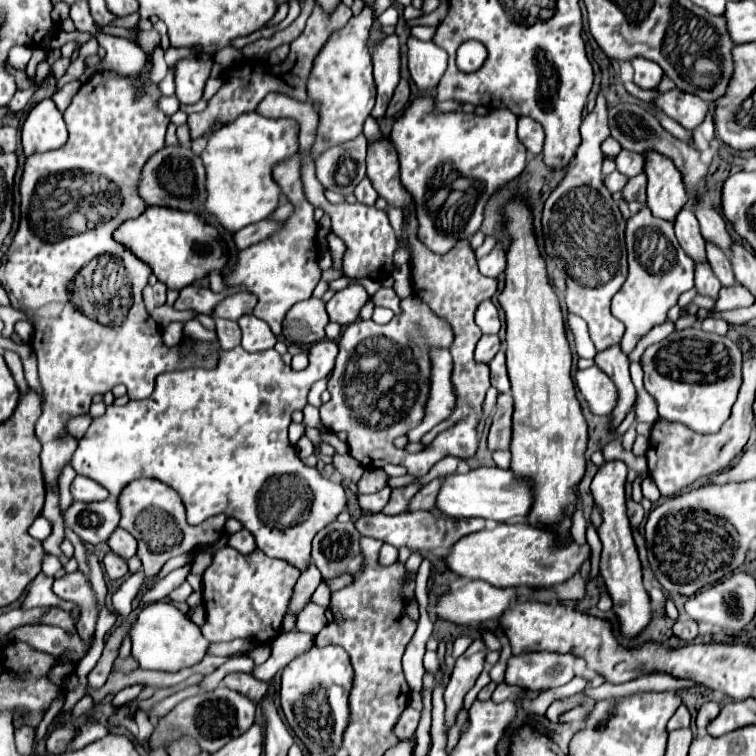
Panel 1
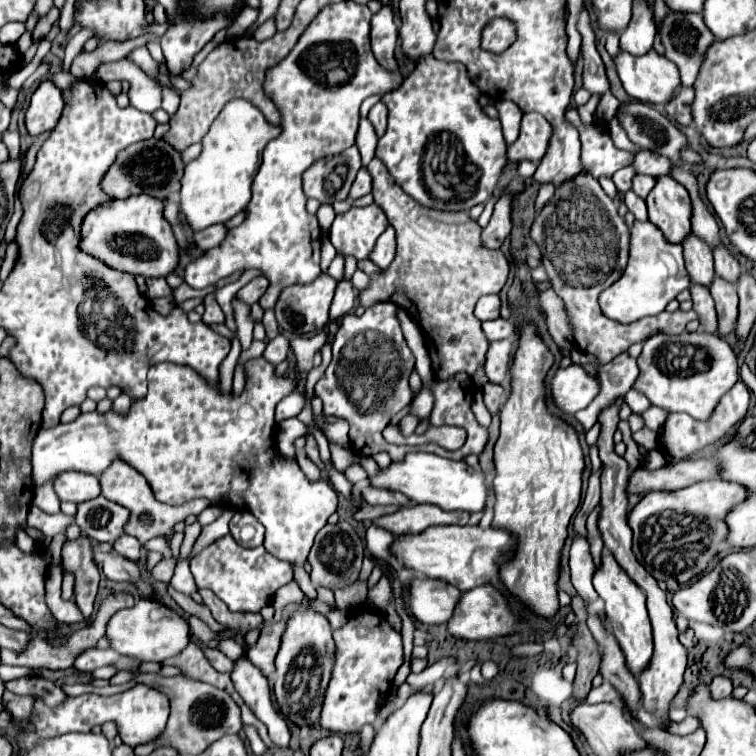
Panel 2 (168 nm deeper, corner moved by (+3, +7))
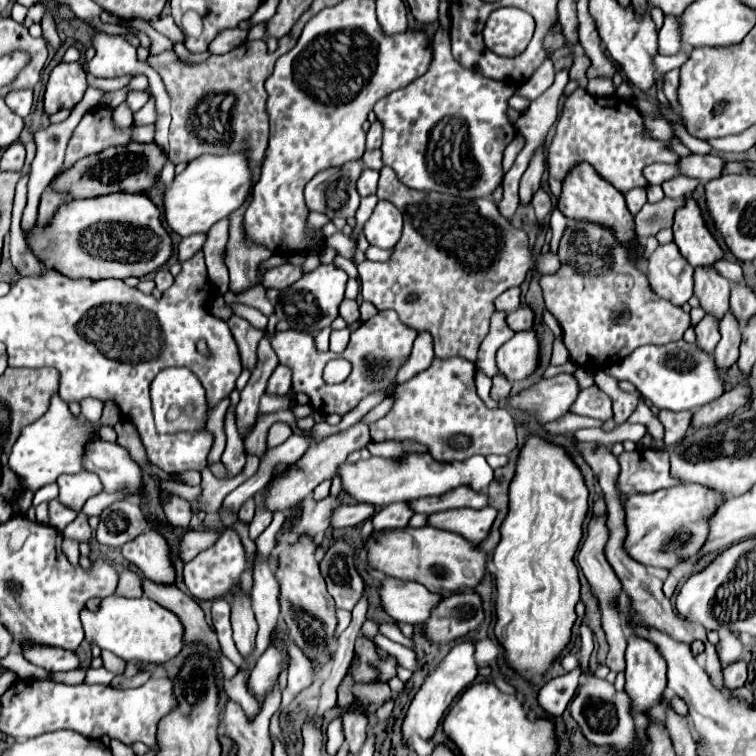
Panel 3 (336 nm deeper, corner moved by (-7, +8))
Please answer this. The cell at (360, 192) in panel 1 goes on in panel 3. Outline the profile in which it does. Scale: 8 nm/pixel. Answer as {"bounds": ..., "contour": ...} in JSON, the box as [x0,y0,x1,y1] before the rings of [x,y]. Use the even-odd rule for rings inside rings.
{"bounds":[358,169,380,197],"contour":[[[364,169],[364,171],[362,171],[362,175],[360,175],[360,179],[358,179],[358,193],[360,193],[362,197],[376,193],[378,177],[380,177],[380,175],[378,175],[378,171]]]}

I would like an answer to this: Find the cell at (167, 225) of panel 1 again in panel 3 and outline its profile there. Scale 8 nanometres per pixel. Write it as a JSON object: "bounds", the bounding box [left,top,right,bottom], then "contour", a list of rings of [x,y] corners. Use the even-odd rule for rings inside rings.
{"bounds":[26,193,172,279],"contour":[[[112,193],[96,199],[74,199],[56,211],[48,223],[36,223],[26,235],[28,247],[46,269],[64,273],[70,279],[126,279],[144,277],[162,267],[172,255],[172,239],[160,221],[160,209],[142,193]]]}

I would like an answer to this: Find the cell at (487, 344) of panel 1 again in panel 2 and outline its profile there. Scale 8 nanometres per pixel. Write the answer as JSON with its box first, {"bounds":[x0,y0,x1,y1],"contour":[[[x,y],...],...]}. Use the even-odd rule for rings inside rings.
{"bounds":[482,318,514,342],"contour":[[[496,318],[496,320],[488,320],[488,322],[482,322],[482,330],[486,334],[486,338],[490,342],[496,342],[496,340],[504,340],[508,338],[510,334],[514,334],[514,324],[508,322],[508,320],[502,320],[502,318]]]}

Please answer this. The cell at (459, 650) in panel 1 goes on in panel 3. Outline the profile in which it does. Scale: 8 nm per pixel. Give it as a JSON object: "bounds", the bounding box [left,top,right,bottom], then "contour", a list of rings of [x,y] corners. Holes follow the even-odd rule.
{"bounds":[376,635,418,671],"contour":[[[376,635],[376,645],[382,647],[384,651],[388,651],[398,661],[398,665],[402,665],[402,667],[406,667],[410,671],[416,671],[418,663],[416,663],[416,655],[414,655],[412,649],[408,649],[408,647],[400,645],[400,643],[394,643],[384,635]]]}

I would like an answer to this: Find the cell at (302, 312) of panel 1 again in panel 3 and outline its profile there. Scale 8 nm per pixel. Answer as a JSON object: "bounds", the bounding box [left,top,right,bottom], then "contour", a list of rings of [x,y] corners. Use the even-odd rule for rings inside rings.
{"bounds":[276,263,348,335],"contour":[[[320,263],[314,271],[304,273],[302,279],[298,279],[294,285],[290,285],[280,293],[276,313],[284,317],[292,329],[304,331],[308,335],[318,335],[324,327],[328,327],[338,317],[338,305],[344,299],[346,281],[348,275],[342,269],[338,269],[334,263],[328,265]]]}

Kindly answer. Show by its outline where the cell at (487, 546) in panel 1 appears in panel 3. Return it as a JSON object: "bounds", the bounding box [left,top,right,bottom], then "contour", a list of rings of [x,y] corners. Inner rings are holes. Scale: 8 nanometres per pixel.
{"bounds":[366,527,488,595],"contour":[[[402,527],[392,531],[374,531],[366,545],[366,563],[388,575],[402,581],[416,581],[432,593],[448,595],[458,591],[472,591],[484,577],[488,555],[476,545],[466,541],[458,533],[448,533],[436,527]]]}

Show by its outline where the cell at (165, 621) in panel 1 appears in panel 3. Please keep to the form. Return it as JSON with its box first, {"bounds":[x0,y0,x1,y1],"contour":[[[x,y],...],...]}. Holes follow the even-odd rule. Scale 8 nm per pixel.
{"bounds":[80,597,182,663],"contour":[[[106,597],[100,601],[96,611],[82,609],[80,620],[86,631],[86,641],[90,645],[98,645],[100,649],[112,651],[124,661],[138,663],[166,663],[176,657],[182,649],[182,623],[162,605],[150,601],[148,597],[128,599],[128,597]]]}

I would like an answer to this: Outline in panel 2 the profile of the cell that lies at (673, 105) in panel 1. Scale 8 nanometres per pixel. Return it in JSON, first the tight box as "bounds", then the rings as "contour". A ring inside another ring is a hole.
{"bounds":[614,50,680,104],"contour":[[[654,50],[638,58],[630,56],[628,52],[620,52],[614,62],[624,90],[634,100],[648,104],[668,104],[680,88],[678,68],[664,56],[658,56]]]}

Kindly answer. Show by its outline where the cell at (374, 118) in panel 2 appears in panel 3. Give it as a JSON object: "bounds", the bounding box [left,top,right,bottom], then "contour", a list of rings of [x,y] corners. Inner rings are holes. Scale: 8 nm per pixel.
{"bounds":[366,121,382,149],"contour":[[[380,121],[372,123],[368,133],[366,133],[366,149],[378,149],[382,143],[382,127],[380,127]]]}

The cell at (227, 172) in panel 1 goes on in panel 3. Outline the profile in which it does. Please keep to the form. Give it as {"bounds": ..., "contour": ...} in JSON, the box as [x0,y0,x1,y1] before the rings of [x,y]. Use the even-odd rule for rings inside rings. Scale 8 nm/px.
{"bounds":[164,151,250,237],"contour":[[[244,151],[228,155],[202,155],[188,163],[188,167],[174,177],[174,181],[164,189],[164,217],[174,233],[188,237],[194,233],[206,233],[216,221],[228,217],[238,209],[250,191],[250,167]]]}

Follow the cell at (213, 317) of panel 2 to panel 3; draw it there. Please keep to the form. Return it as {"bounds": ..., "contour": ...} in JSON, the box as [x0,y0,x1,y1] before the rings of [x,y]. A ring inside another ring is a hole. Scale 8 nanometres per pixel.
{"bounds":[228,315,264,371],"contour":[[[232,315],[228,319],[228,327],[238,343],[238,349],[240,349],[240,361],[242,361],[242,367],[248,369],[248,371],[254,371],[256,367],[256,347],[260,343],[260,339],[264,337],[264,333],[256,327],[252,327],[246,319],[238,317],[238,315]]]}

